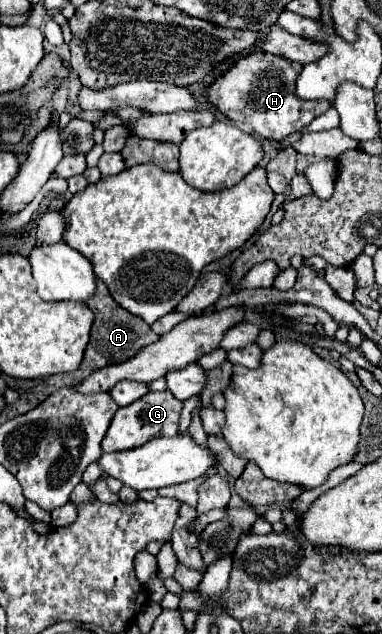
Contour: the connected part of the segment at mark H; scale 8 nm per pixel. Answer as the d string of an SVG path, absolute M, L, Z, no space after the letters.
M254 51L250 55L240 57L224 75L220 75L204 91L204 97L228 119L248 127L258 137L282 141L288 135L302 131L318 115L322 115L331 107L326 100L296 99L296 77L300 71L300 63L264 51Z

